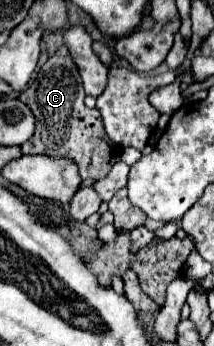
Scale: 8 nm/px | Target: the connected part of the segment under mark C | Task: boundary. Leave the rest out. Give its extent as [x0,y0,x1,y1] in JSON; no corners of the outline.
[19,46,121,180]

